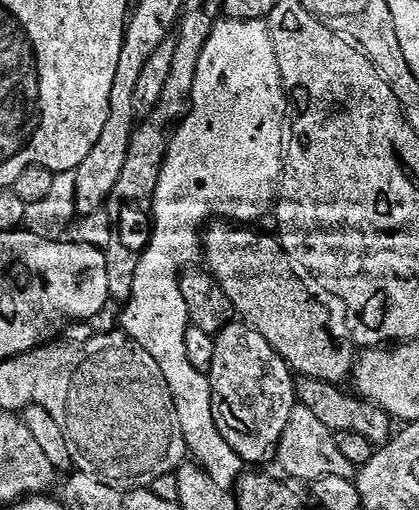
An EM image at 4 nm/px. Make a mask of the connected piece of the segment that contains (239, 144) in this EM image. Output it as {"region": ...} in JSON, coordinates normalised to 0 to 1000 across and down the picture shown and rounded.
{"region":[[[544,35],[542,39],[518,43],[516,53],[506,59],[501,78],[492,82],[492,94],[473,118],[449,222],[439,225],[434,237],[418,249],[401,282],[401,302],[391,308],[387,337],[377,345],[377,369],[363,386],[363,469],[353,473],[353,484],[334,500],[329,541],[320,541],[315,584],[294,602],[294,653],[308,655],[322,671],[339,675],[339,682],[348,682],[348,690],[358,690],[358,698],[368,698],[368,706],[377,706],[377,722],[387,722],[391,751],[401,755],[406,769],[415,776],[415,800],[425,808],[427,857],[432,861],[439,859],[451,886],[461,890],[451,892],[494,925],[501,941],[511,941],[511,949],[520,949],[520,957],[542,963],[551,963],[561,955],[566,941],[573,939],[575,929],[585,927],[587,908],[568,894],[568,886],[558,886],[558,878],[549,878],[549,871],[539,871],[539,855],[530,855],[530,847],[520,847],[520,831],[511,824],[511,800],[506,798],[506,755],[496,743],[496,733],[480,729],[473,722],[463,722],[463,714],[453,714],[453,698],[444,698],[444,651],[453,633],[449,614],[444,612],[444,588],[434,588],[434,573],[430,571],[430,541],[442,525],[456,524],[465,516],[458,512],[468,504],[473,508],[480,504],[482,453],[489,449],[492,439],[516,429],[542,431],[556,439],[611,439],[618,427],[630,427],[637,420],[642,425],[652,418],[663,394],[663,367],[678,339],[678,320],[683,316],[683,233],[690,229],[690,224],[692,192],[680,178],[678,159],[668,147],[663,110],[654,98],[654,78],[649,76],[649,65],[640,59],[637,41],[616,35],[606,39]]]}

